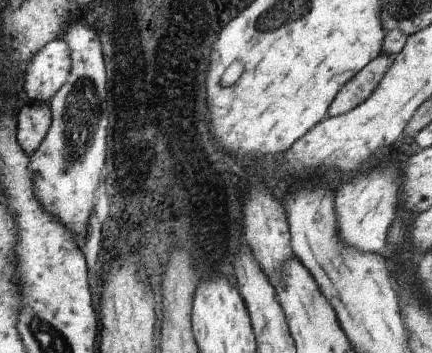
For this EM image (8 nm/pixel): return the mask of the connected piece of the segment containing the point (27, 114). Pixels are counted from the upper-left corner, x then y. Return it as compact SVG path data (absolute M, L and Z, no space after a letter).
M27 102L17 116L16 139L30 156L39 148L52 121L52 112L48 103Z

